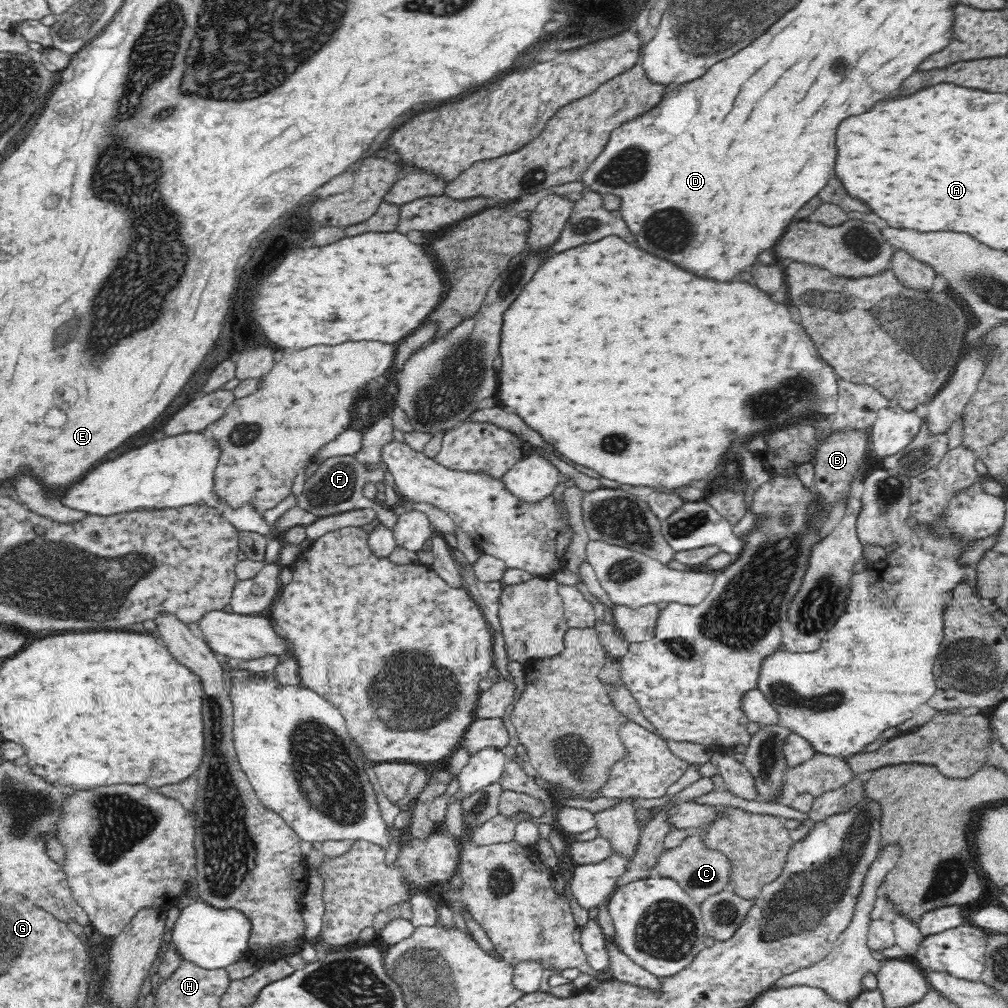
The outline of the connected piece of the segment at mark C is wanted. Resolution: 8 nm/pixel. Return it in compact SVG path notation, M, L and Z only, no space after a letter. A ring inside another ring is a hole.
M702 827L696 834L684 838L679 846L662 851L654 871L654 875L659 878L670 878L677 882L678 886L697 905L722 891L729 884L730 876L733 874L733 865L728 860L727 854L714 848L706 848L706 844L704 844L706 834L707 828Z

